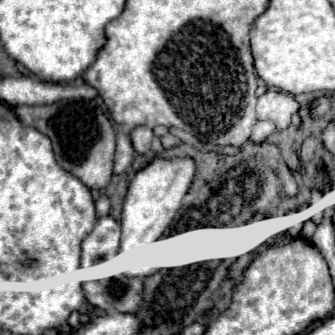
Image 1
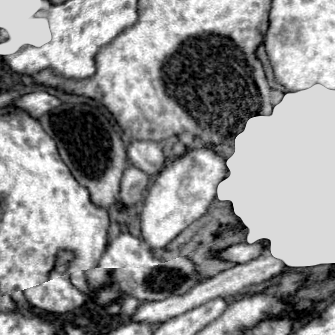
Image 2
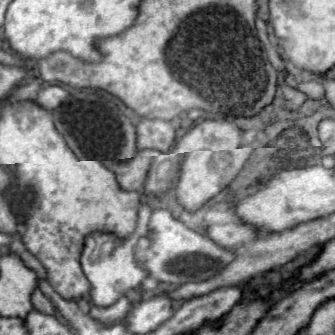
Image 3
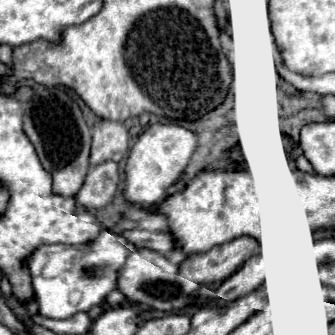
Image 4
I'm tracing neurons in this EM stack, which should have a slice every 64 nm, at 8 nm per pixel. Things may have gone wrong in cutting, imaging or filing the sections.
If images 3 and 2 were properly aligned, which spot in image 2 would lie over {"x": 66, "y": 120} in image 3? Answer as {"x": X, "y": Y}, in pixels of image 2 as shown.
{"x": 53, "y": 128}

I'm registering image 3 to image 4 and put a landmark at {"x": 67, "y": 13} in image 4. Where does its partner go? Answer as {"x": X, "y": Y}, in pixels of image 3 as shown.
{"x": 93, "y": 21}

